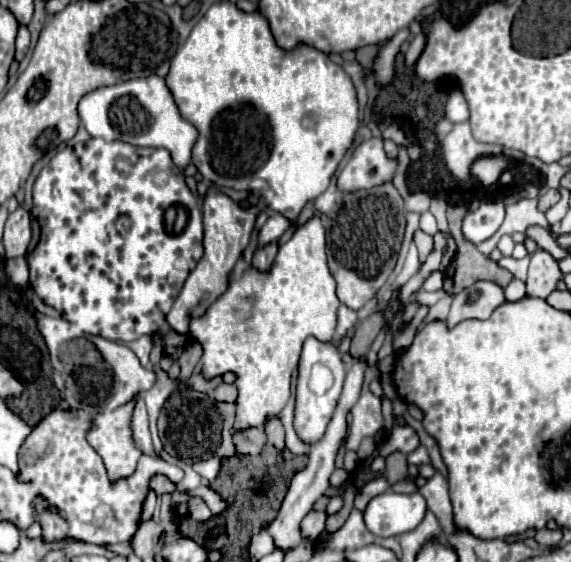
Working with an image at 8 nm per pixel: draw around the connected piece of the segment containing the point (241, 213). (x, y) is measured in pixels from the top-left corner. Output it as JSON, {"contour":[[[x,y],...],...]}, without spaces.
{"contour":[[[213,186],[207,190],[205,200],[203,200],[203,226],[205,226],[203,246],[205,246],[205,254],[199,260],[199,264],[195,266],[195,270],[191,270],[183,290],[179,292],[171,312],[167,314],[167,322],[173,330],[185,334],[189,330],[189,320],[193,316],[203,316],[205,310],[213,304],[213,300],[217,300],[225,292],[227,278],[229,278],[231,270],[235,268],[235,262],[239,260],[241,252],[249,244],[251,232],[255,228],[255,220],[257,220],[257,214],[245,214],[245,210],[239,204],[235,204],[227,194],[219,192]]]}

